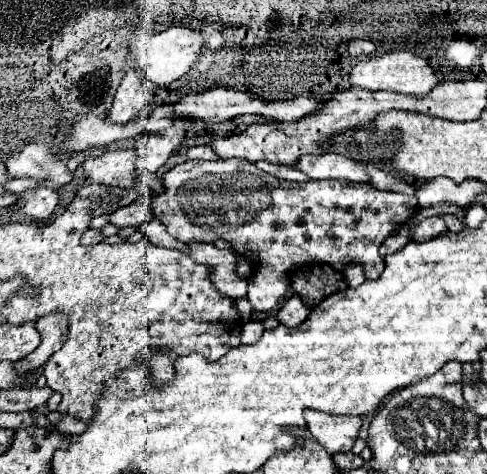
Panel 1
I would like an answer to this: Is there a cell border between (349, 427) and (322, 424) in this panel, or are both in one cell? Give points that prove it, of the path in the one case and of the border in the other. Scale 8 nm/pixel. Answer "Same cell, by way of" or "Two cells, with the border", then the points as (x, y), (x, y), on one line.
Same cell, by way of (328, 430)

